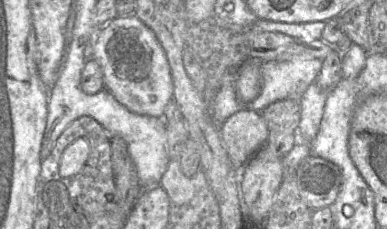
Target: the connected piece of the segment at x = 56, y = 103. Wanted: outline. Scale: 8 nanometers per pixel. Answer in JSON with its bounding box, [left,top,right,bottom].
[40,16,170,189]

